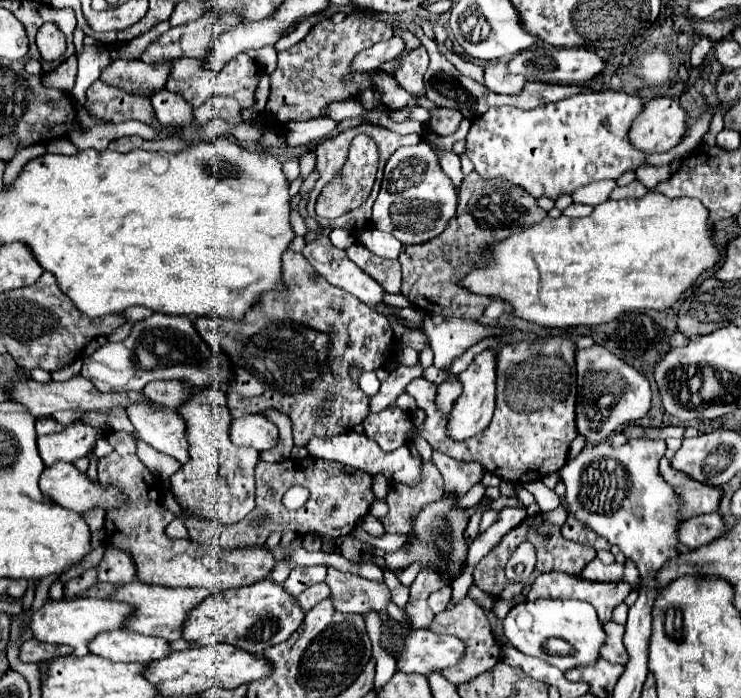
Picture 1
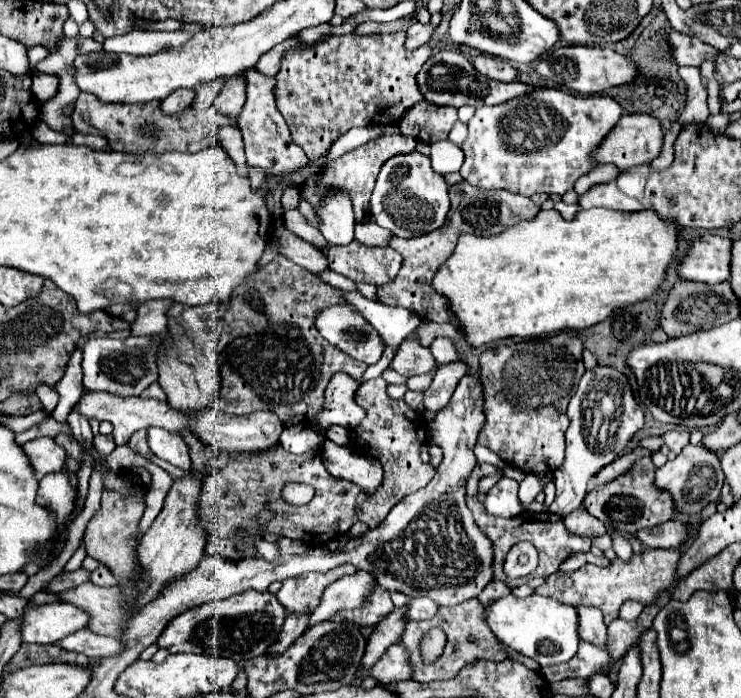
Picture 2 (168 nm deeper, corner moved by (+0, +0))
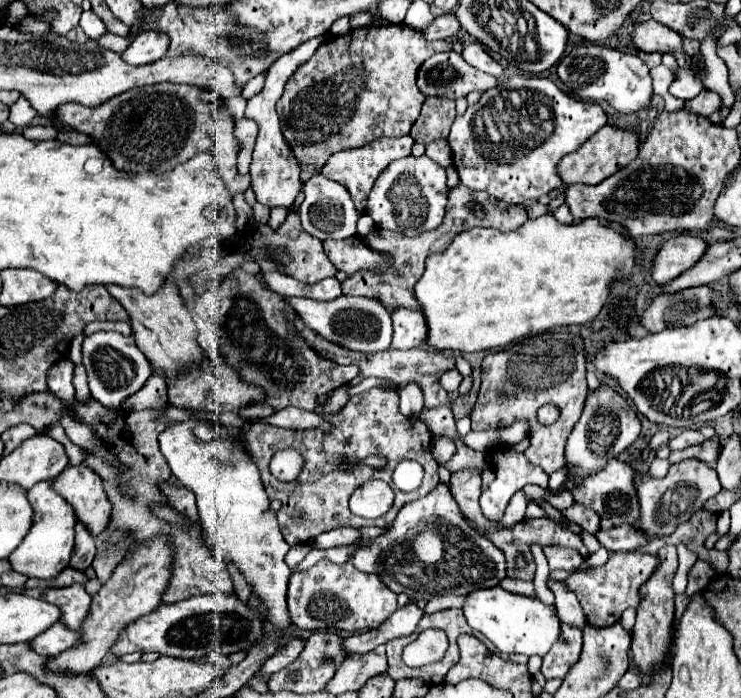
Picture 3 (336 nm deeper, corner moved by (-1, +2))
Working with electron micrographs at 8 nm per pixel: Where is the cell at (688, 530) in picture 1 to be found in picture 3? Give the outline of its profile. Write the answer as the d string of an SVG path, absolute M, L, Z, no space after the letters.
M618 525L612 529L598 529L594 533L594 537L600 541L602 547L606 547L612 553L634 551L636 547L648 543L646 537L638 537L638 533L634 533L634 529L630 529L630 525Z

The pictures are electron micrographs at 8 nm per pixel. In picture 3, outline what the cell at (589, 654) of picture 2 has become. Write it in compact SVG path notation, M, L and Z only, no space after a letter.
M562 623L560 625L560 639L552 645L546 653L542 663L542 675L546 679L564 679L568 669L578 661L582 649L582 629Z

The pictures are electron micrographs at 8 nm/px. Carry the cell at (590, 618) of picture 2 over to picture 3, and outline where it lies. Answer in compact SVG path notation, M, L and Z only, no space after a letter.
M548 579L548 589L556 597L554 605L556 605L556 611L558 611L558 619L562 623L568 623L568 625L574 625L574 627L582 629L586 625L586 617L582 613L582 607L578 605L578 599L574 597L574 593L570 593L566 583Z

